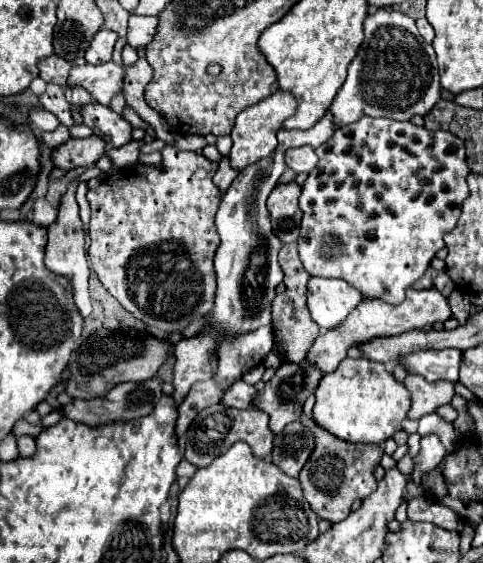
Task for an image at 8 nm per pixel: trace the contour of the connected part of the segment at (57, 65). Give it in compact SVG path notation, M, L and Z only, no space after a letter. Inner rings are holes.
M51 55L51 57L43 59L43 61L39 61L39 77L45 83L55 83L55 85L65 87L69 71L71 71L71 63L57 57L57 55Z

